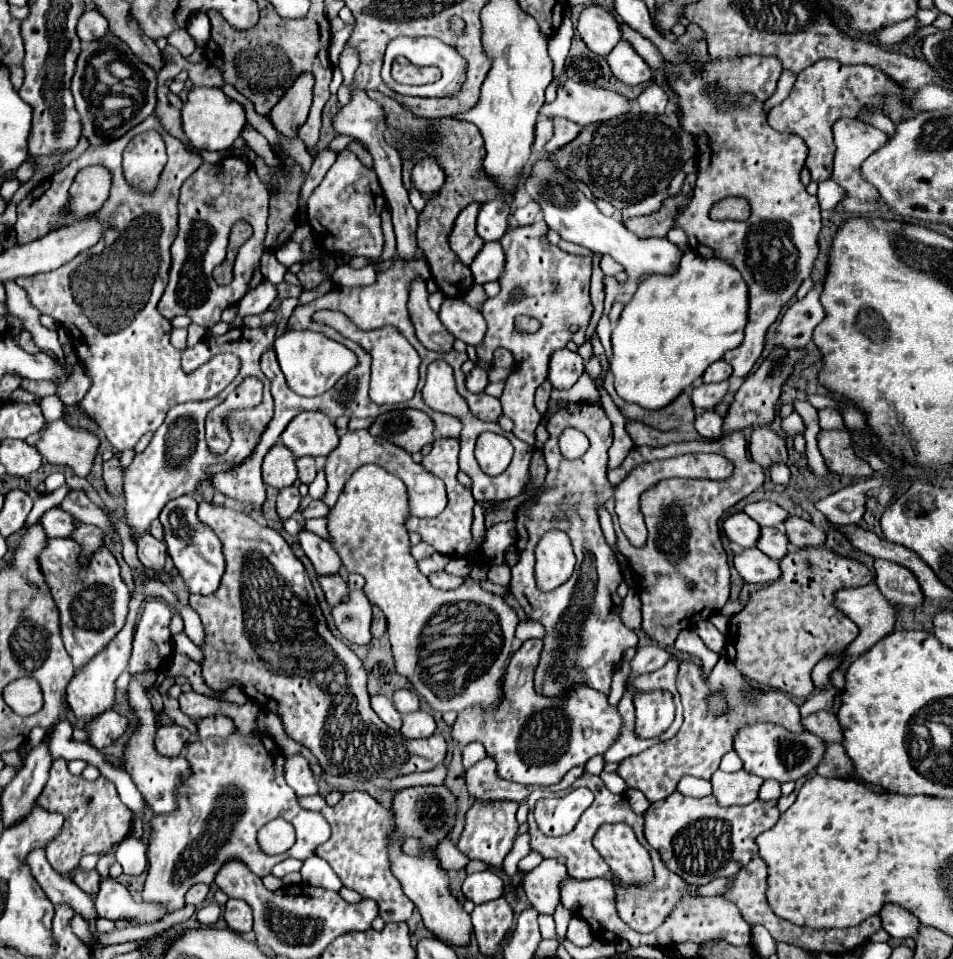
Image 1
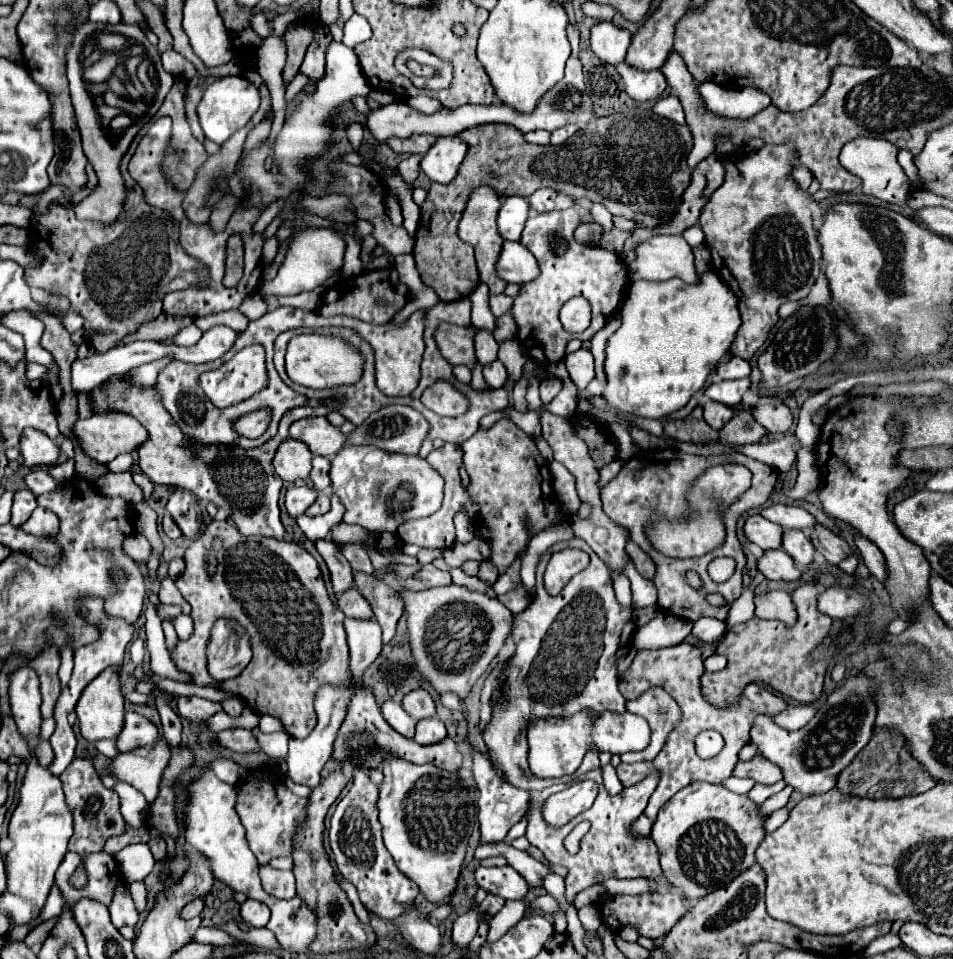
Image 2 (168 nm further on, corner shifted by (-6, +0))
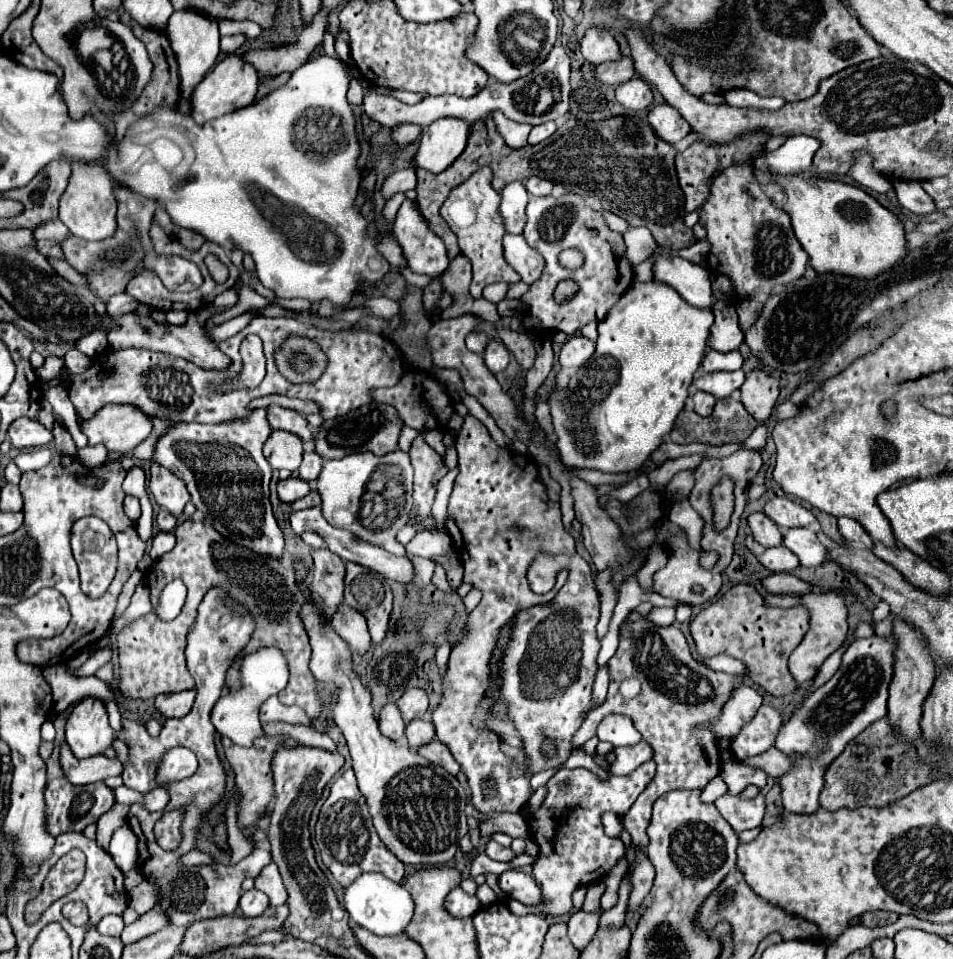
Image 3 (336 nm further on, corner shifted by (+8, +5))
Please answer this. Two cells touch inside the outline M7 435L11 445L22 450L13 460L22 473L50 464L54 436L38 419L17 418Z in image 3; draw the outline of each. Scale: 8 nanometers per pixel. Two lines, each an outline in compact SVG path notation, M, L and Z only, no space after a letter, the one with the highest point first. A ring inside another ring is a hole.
M17 418L8 429L8 440L19 450L36 449L52 445L52 431L45 428L38 419Z
M52 445L36 449L25 449L21 451L13 460L18 465L22 473L38 470L50 464Z

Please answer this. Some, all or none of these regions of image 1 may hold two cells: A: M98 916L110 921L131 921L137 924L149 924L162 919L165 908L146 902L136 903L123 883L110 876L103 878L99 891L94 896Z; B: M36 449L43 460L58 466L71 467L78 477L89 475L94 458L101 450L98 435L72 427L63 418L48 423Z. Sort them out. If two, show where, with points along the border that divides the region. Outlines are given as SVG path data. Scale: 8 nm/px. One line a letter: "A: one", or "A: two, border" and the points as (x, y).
A: one
B: one

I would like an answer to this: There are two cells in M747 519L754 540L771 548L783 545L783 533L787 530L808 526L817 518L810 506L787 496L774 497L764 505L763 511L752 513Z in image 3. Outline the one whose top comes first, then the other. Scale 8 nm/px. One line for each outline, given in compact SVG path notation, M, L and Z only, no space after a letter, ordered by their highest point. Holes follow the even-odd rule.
M774 497L764 505L763 512L777 524L783 533L797 528L796 526L808 526L815 518L810 506L794 500L794 498Z
M763 511L752 513L747 519L749 532L757 543L765 548L783 545L783 532Z

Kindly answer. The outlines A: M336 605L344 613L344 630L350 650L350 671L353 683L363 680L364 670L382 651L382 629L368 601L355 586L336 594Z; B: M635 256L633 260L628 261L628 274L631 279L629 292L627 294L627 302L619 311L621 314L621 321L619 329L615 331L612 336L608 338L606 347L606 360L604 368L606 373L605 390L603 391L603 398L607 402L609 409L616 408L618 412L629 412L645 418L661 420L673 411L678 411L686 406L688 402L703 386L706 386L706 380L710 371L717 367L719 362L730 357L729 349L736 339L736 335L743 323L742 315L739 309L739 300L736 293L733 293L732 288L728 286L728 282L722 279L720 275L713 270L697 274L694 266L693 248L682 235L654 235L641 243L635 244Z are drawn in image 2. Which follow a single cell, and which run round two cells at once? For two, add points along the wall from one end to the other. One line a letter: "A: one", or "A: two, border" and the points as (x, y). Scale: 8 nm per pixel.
A: two, border (372, 616), (368, 618), (345, 617)
B: two, border (698, 274), (697, 280), (692, 283), (679, 277), (660, 281), (638, 279), (631, 282)

